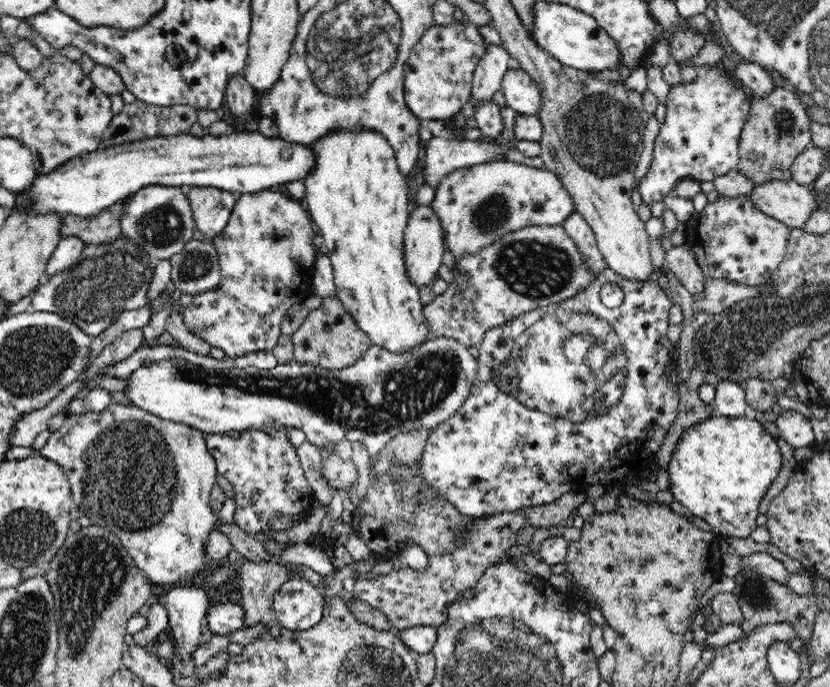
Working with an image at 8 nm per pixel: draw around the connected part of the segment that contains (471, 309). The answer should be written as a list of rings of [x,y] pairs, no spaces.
[[[563,225],[526,226],[516,232],[508,232],[492,242],[492,246],[486,246],[478,254],[462,256],[455,264],[452,269],[454,281],[449,284],[444,294],[437,296],[424,307],[424,318],[425,323],[429,324],[428,331],[431,336],[454,338],[467,348],[478,348],[488,330],[500,327],[530,311],[554,307],[555,304],[588,289],[588,286],[597,280]]]

